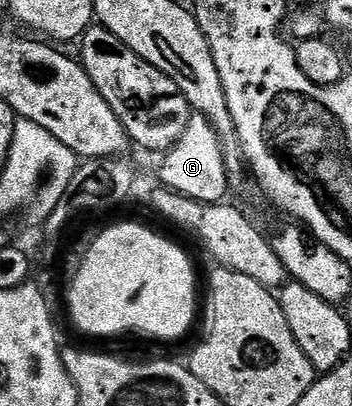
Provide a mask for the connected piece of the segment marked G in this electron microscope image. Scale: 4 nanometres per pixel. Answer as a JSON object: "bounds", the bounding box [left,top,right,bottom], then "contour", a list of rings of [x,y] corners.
{"bounds":[162,113,231,204],"contour":[[[191,113],[184,136],[171,150],[165,151],[162,162],[162,182],[165,189],[181,194],[203,204],[218,204],[223,201],[226,190],[231,189],[230,177],[226,171],[226,151],[222,140],[203,114]]]}

